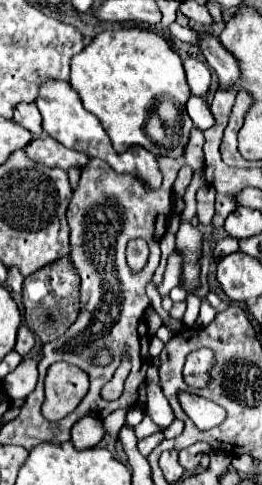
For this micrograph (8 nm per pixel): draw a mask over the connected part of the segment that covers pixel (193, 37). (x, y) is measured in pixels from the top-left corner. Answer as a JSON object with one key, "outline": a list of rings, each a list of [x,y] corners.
{"outline":[[[173,22],[169,26],[169,30],[181,42],[189,42],[189,44],[201,48],[201,54],[205,56],[207,64],[217,74],[219,88],[231,88],[237,82],[241,82],[241,78],[239,78],[239,66],[237,66],[239,60],[231,52],[227,52],[223,48],[223,44],[213,34],[209,34],[209,32],[197,32],[193,28],[179,26],[177,22]]]}

